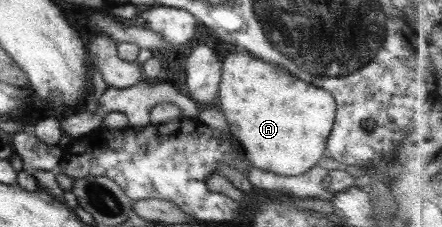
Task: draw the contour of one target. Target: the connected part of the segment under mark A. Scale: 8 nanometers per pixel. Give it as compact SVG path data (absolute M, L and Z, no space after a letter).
M245 50L220 55L221 75L216 97L216 106L226 117L232 137L244 151L244 157L258 169L281 176L306 173L316 166L325 153L325 143L335 116L335 101L327 91L316 89L296 77L290 81L290 73L278 65L262 63Z

